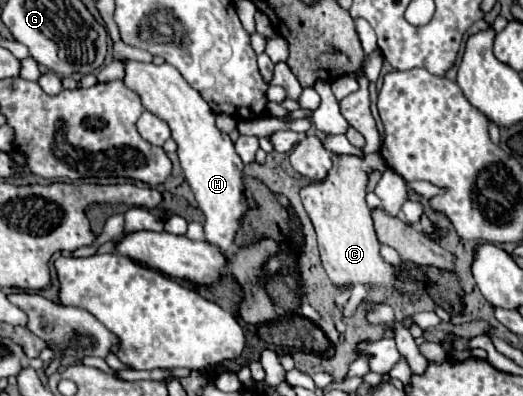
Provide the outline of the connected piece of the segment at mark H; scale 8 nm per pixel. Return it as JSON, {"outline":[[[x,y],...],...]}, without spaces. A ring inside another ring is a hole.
{"outline":[[[125,62],[125,84],[135,90],[143,106],[163,118],[177,142],[177,154],[181,160],[181,168],[185,178],[195,194],[199,208],[205,214],[205,240],[219,246],[221,250],[229,250],[235,234],[243,228],[243,218],[251,208],[245,202],[245,186],[243,186],[243,162],[237,156],[233,142],[227,134],[219,132],[215,126],[215,114],[209,104],[201,98],[197,90],[193,90],[179,70],[171,64],[143,64],[143,62]]]}

